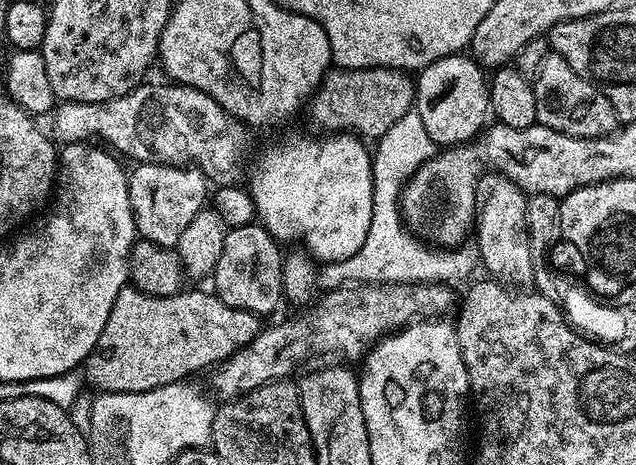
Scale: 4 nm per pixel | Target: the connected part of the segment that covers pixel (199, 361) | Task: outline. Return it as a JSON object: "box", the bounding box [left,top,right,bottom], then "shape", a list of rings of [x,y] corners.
{"box":[85,286,261,393],"shape":[[[134,286],[121,289],[117,302],[113,302],[113,310],[109,310],[105,330],[101,330],[97,346],[85,361],[86,383],[88,380],[93,387],[99,388],[95,390],[100,393],[148,392],[166,384],[186,381],[190,372],[199,372],[207,367],[210,369],[250,344],[261,331],[260,317],[256,313],[223,304],[218,296],[207,292],[184,290],[176,296],[150,296]]]}

